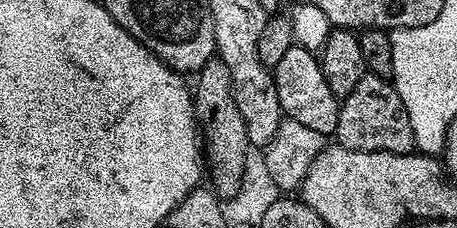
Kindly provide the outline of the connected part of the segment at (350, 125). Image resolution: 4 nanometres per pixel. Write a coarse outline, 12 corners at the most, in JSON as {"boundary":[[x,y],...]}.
{"boundary":[[384,76],[341,100],[338,145],[413,152],[407,110]]}

